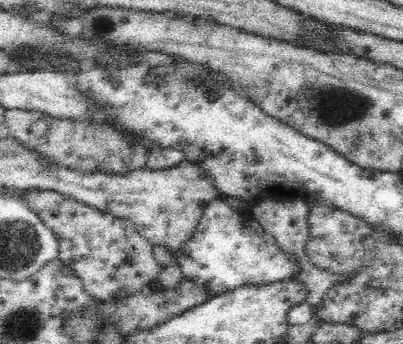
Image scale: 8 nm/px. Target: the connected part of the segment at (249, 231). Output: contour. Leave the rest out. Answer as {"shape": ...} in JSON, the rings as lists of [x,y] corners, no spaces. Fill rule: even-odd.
{"shape":[[[224,198],[215,199],[205,207],[190,238],[176,249],[174,263],[181,268],[183,277],[195,283],[197,287],[202,287],[208,293],[209,298],[229,293],[243,286],[263,286],[295,279],[296,275],[296,263],[279,251],[273,236],[265,232],[259,220],[255,221],[255,218],[251,219],[251,217],[243,219],[237,210],[231,210],[225,204]]]}

